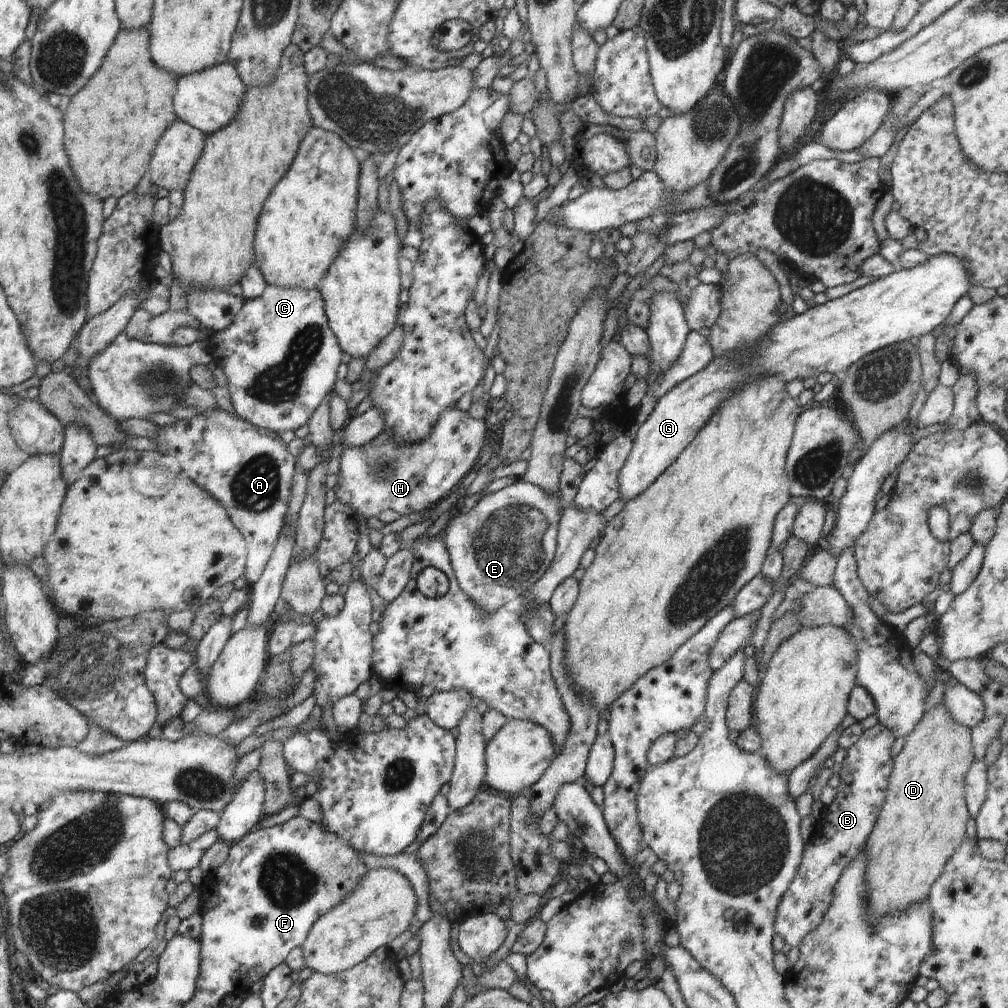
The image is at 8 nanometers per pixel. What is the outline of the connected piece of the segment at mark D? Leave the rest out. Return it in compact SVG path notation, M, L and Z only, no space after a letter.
M944 703L925 712L916 728L906 736L903 749L893 758L884 804L865 844L869 854L865 881L869 886L868 908L873 923L881 916L902 912L927 899L946 861L962 844L970 817L965 801L965 776L975 760L971 729L960 724Z

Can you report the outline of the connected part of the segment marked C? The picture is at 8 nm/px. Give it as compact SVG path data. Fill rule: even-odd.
M266 285L262 296L245 300L236 318L223 331L213 332L206 340L213 362L227 376L230 396L236 414L243 421L262 431L280 433L298 430L309 421L338 380L336 369L340 366L340 348L336 335L330 330L321 292L300 287L282 288Z

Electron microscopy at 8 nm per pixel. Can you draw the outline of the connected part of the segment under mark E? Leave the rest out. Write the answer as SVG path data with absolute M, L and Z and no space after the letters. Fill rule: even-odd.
M517 480L495 493L483 493L469 512L461 508L442 532L453 571L460 590L468 600L484 613L492 613L502 606L514 606L545 575L552 563L557 547L558 524L563 502L558 495L550 496L535 484Z

